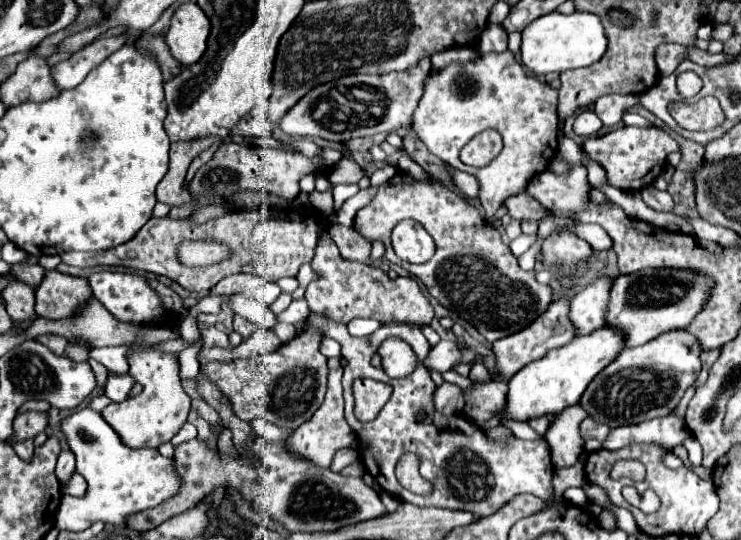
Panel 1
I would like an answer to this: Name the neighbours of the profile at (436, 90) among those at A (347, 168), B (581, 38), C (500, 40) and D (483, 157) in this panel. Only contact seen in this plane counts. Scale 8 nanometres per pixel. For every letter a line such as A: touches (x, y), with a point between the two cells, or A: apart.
A: apart
B: touches (528, 70)
C: touches (494, 53)
D: touches (492, 159)

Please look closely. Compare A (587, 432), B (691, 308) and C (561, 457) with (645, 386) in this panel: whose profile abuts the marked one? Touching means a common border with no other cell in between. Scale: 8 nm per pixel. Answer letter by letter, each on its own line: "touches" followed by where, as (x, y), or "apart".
A: touches (599, 422)
B: touches (654, 338)
C: touches (583, 409)

